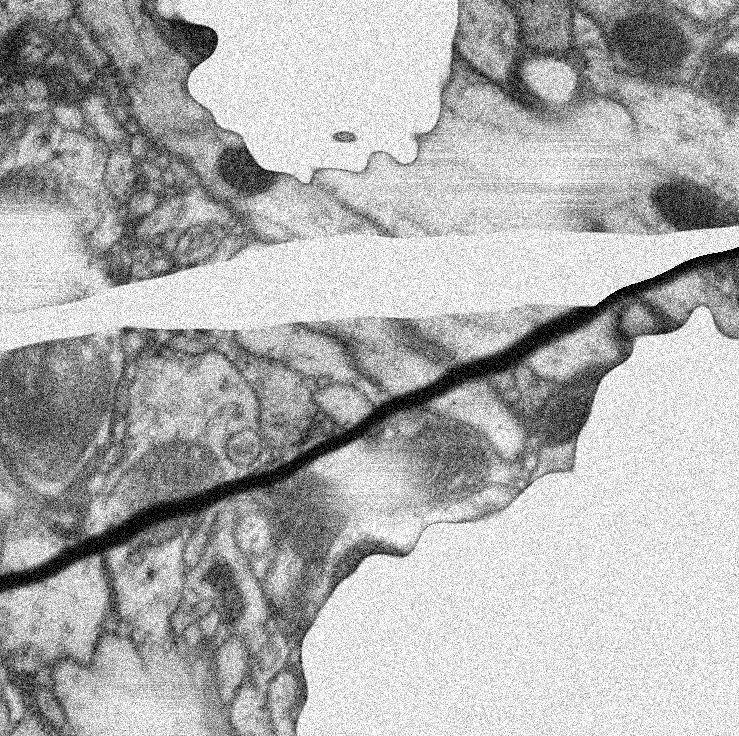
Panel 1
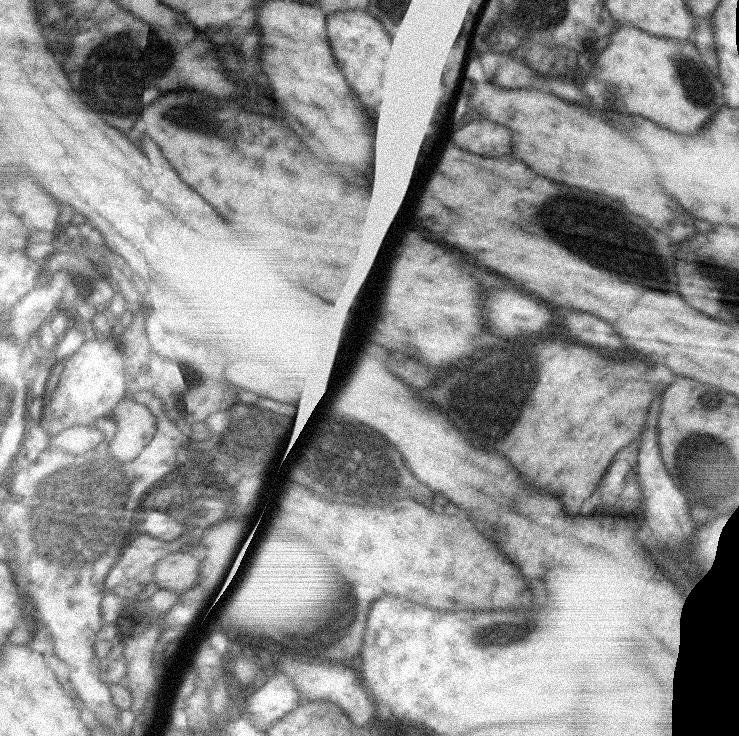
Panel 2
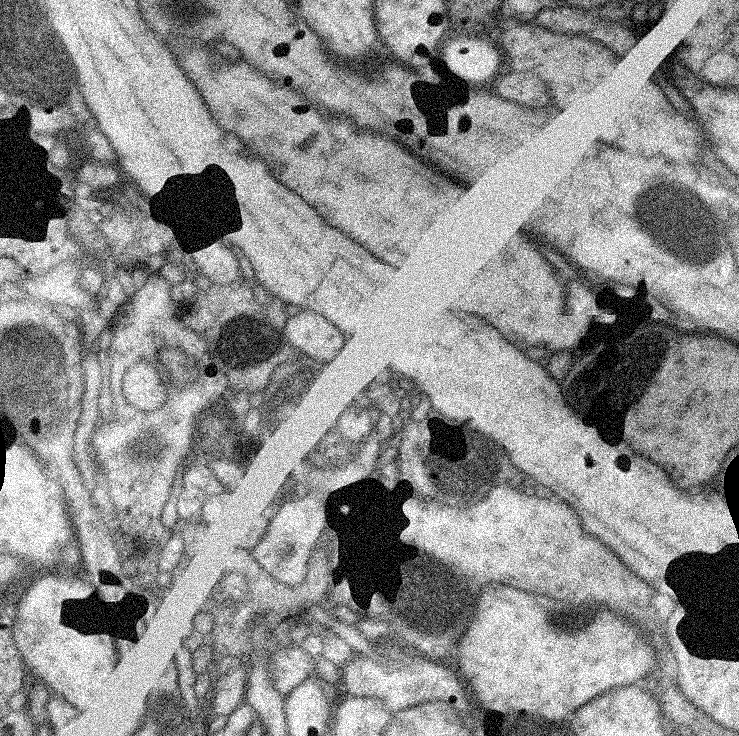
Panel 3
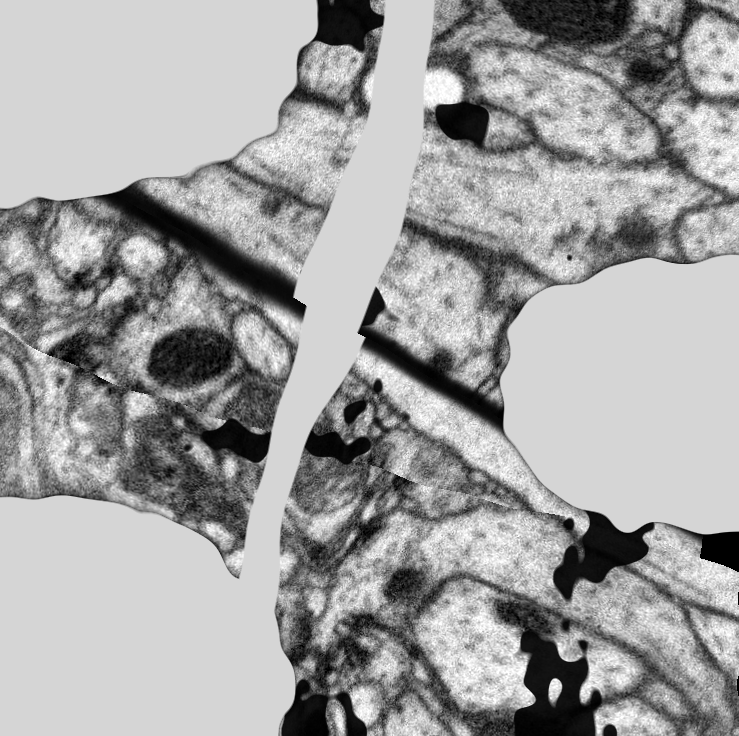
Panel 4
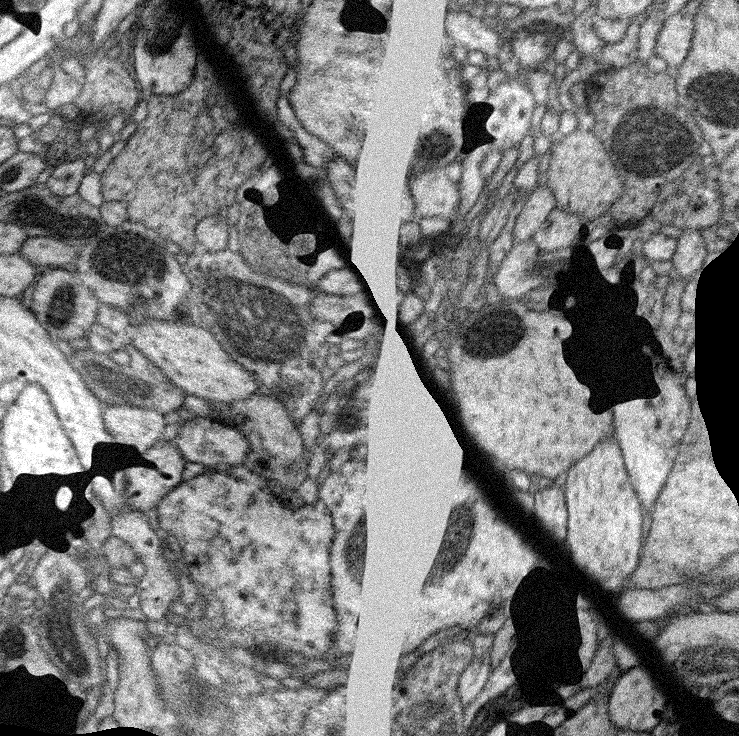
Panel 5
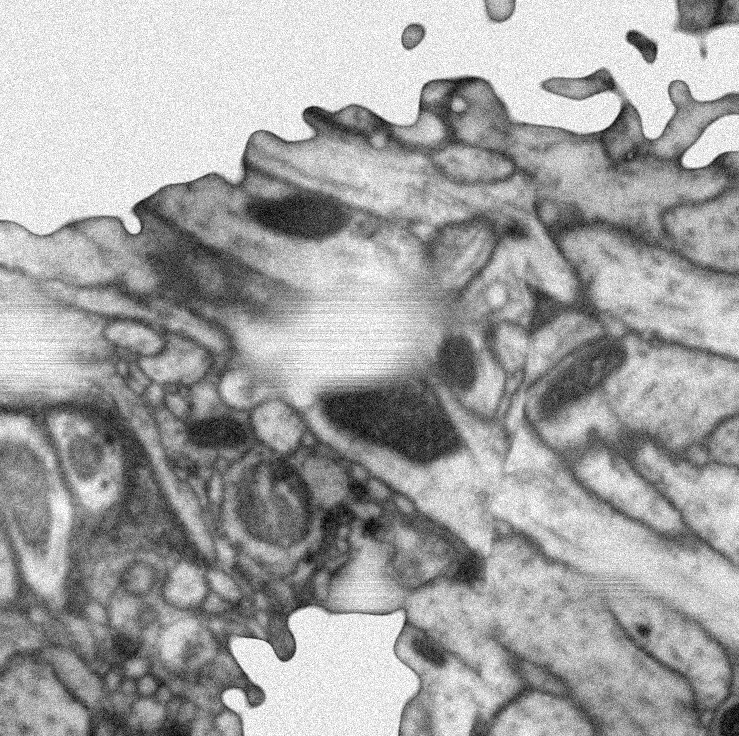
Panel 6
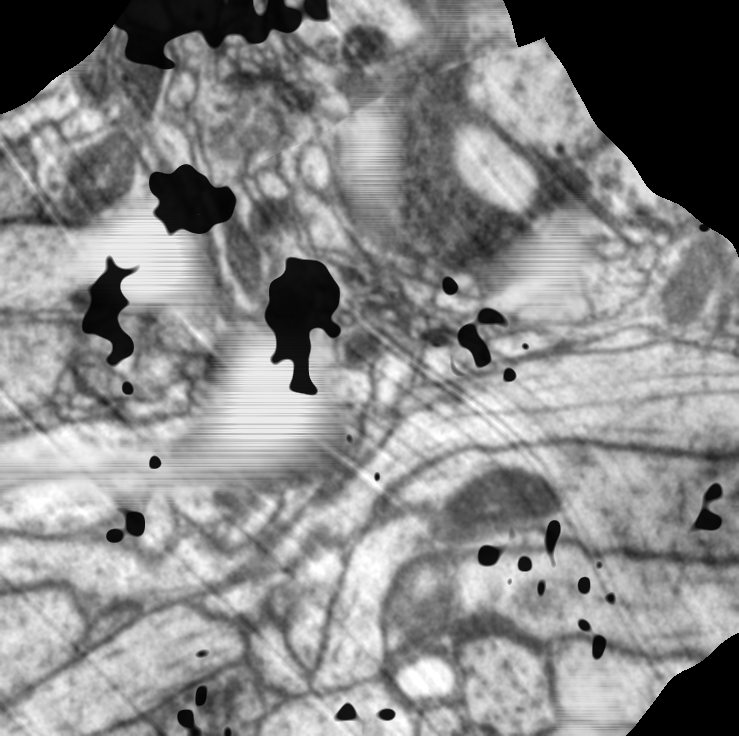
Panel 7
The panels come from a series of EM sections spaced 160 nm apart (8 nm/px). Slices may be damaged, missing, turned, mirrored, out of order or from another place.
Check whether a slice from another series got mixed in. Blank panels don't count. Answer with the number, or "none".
5

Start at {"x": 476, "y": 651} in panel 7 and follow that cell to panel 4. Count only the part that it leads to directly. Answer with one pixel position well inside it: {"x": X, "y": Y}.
{"x": 336, "y": 52}

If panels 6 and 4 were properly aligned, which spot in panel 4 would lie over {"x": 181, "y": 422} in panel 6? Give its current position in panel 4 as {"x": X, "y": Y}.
{"x": 152, "y": 347}

